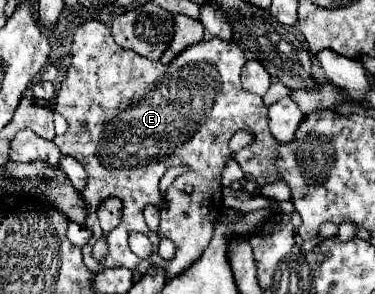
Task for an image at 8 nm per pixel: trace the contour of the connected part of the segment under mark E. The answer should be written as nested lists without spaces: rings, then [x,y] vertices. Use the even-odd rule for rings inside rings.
[[[89,20],[77,26],[73,44],[71,44],[71,66],[67,70],[67,78],[61,82],[55,98],[55,112],[59,112],[67,120],[67,132],[63,136],[57,136],[53,142],[63,154],[73,156],[83,164],[87,170],[87,188],[81,192],[89,206],[89,216],[85,220],[87,226],[95,230],[93,238],[83,246],[83,258],[89,270],[101,272],[103,268],[111,266],[125,266],[129,270],[137,270],[145,274],[151,266],[161,266],[167,274],[167,278],[173,278],[181,274],[185,268],[189,268],[209,246],[213,236],[213,224],[217,222],[217,206],[221,206],[221,174],[227,164],[227,160],[237,160],[245,175],[255,178],[257,184],[262,187],[266,184],[275,184],[281,180],[277,176],[277,168],[273,168],[273,160],[277,160],[277,140],[269,132],[267,126],[267,108],[261,100],[261,96],[251,94],[243,90],[239,74],[245,66],[247,58],[245,52],[233,42],[233,40],[207,40],[199,42],[195,46],[189,46],[185,52],[181,52],[171,64],[163,66],[161,62],[147,60],[131,50],[123,50],[115,44],[113,34],[109,26],[97,20]],[[237,130],[251,130],[255,134],[255,142],[239,152],[229,150],[229,140]],[[171,166],[187,166],[187,170],[173,180],[173,184],[161,192],[159,180]],[[185,186],[193,186],[191,194],[185,194]],[[107,198],[119,198],[123,204],[123,218],[117,228],[111,232],[103,232],[99,228],[99,220],[95,214],[95,202],[103,202]],[[147,204],[163,204],[163,216],[159,222],[159,232],[153,232],[147,228],[143,220],[143,210]],[[131,230],[143,232],[153,242],[153,254],[149,258],[137,258],[129,248],[129,234]],[[103,236],[109,248],[109,256],[105,262],[97,262],[91,254],[97,238]],[[161,238],[171,238],[177,246],[177,254],[173,260],[163,260],[157,254],[157,244]]]

